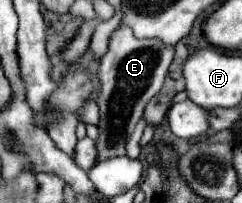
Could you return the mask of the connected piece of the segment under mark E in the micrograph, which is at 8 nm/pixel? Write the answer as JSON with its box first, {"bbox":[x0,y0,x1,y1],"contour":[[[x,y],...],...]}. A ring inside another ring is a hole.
{"bbox":[96,26,174,162],"contour":[[[120,26],[110,36],[110,46],[106,56],[98,64],[98,80],[100,80],[100,96],[96,98],[100,108],[98,130],[100,136],[96,140],[98,162],[126,156],[126,142],[144,114],[144,106],[156,96],[164,84],[168,68],[172,64],[174,50],[168,50],[162,42],[156,40],[138,40],[134,38],[128,26]]]}

